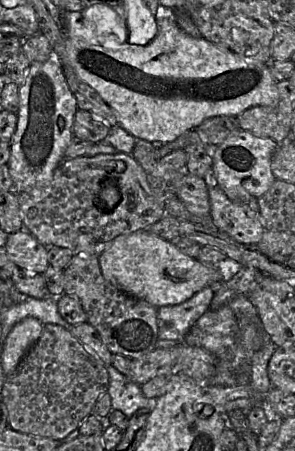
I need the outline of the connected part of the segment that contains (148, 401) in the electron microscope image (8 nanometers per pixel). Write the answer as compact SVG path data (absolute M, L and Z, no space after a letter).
M112 365L105 367L109 375L107 393L111 397L113 410L119 410L130 418L140 408L147 408L149 411L155 408L157 398L144 396L140 385L131 382Z

